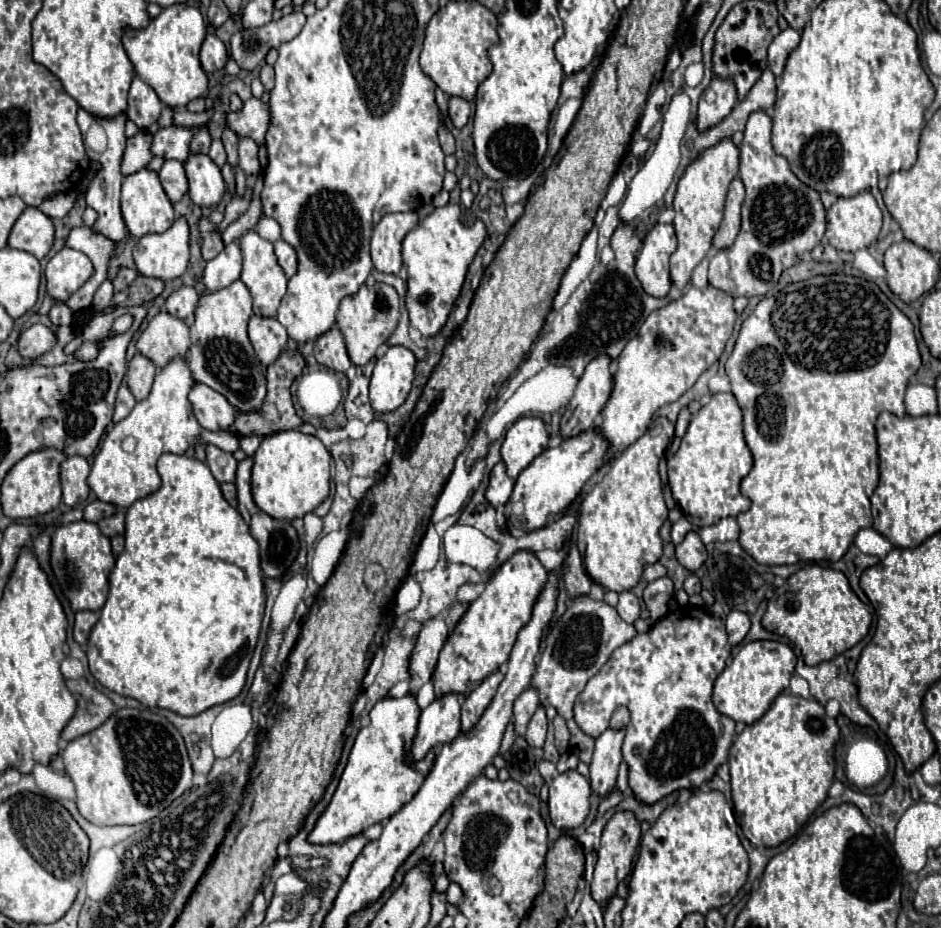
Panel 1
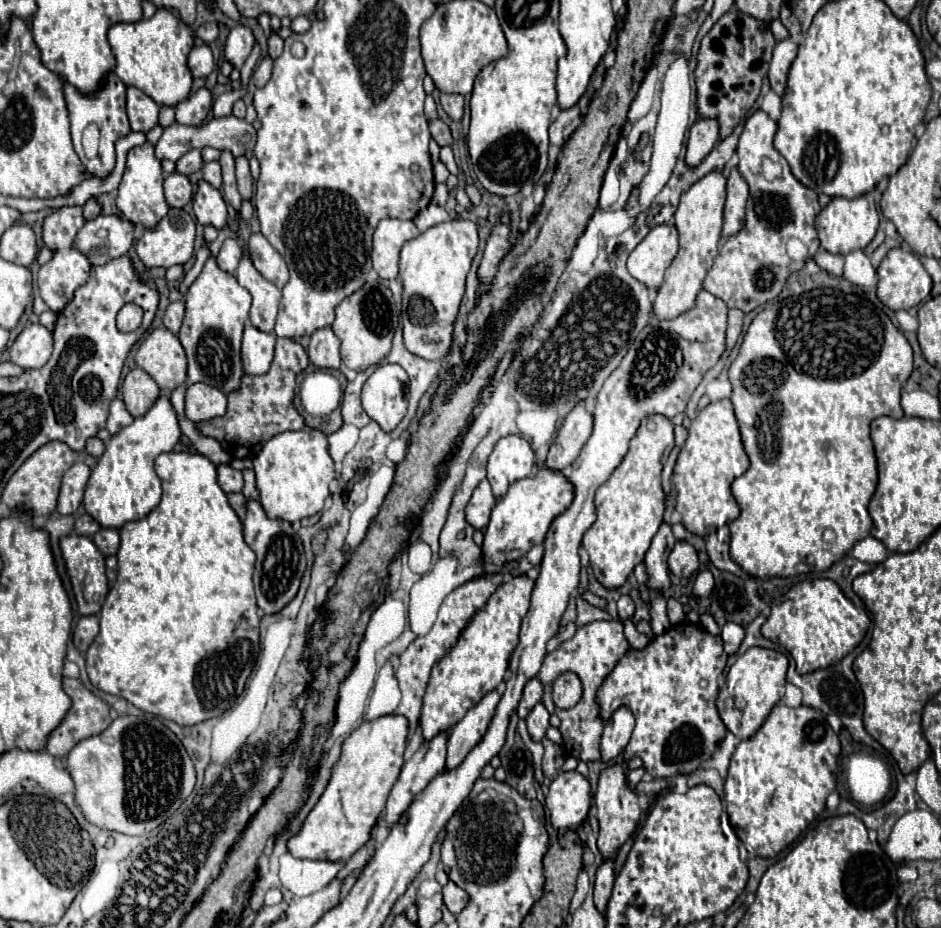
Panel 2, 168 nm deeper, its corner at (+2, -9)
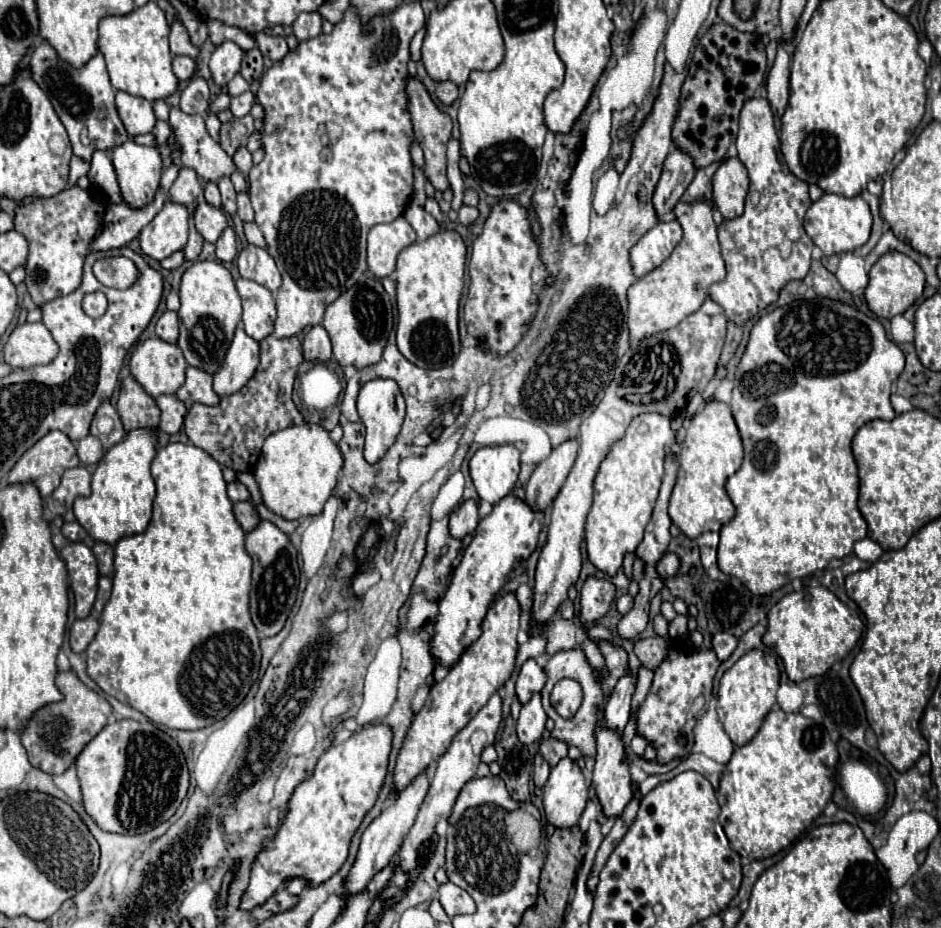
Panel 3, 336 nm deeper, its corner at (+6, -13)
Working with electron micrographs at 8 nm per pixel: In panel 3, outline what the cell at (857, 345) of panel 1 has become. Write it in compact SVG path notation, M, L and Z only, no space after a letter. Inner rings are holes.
M806 299L806 301L792 301L790 305L776 307L774 311L762 315L750 331L750 339L746 351L736 367L734 391L732 391L732 415L736 419L742 443L744 443L744 463L742 467L726 481L726 493L736 507L736 515L730 523L726 523L720 531L720 545L718 545L718 567L738 577L754 595L768 595L782 585L790 583L798 577L808 577L814 571L822 571L832 559L844 559L852 555L852 547L856 541L864 539L868 533L868 525L858 509L858 493L860 493L860 479L858 479L858 465L852 453L852 439L856 431L872 419L892 421L896 417L890 405L890 393L894 379L900 377L904 371L904 353L900 347L886 337L886 331L880 321L864 315L852 305L834 301L834 299Z

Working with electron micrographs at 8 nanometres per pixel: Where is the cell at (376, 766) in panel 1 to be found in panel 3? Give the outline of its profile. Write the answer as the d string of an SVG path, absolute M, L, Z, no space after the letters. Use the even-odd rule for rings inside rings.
M372 723L356 731L348 741L332 745L316 763L314 775L300 783L290 797L288 815L274 837L274 849L264 849L252 865L250 885L240 907L262 905L284 879L306 877L310 885L328 881L348 857L348 845L364 815L374 807L388 771L392 729Z

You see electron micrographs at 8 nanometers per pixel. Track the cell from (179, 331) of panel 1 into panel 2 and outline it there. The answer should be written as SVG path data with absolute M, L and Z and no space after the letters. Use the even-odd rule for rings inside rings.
M164 327L154 329L140 343L134 361L158 383L162 393L170 393L186 381L184 349L178 337Z

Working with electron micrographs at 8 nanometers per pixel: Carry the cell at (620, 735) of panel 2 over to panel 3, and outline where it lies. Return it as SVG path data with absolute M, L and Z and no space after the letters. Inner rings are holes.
M628 675L624 679L620 679L620 683L614 687L612 697L604 709L604 725L610 731L622 733L628 719L630 719L630 699L634 695L636 689L636 677Z

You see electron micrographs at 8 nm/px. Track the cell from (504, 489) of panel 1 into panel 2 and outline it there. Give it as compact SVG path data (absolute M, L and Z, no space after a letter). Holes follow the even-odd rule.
M484 479L472 493L468 505L466 505L466 521L482 531L486 525L488 525L488 519L490 519L490 511L492 507L496 505L496 497L492 495L492 489L490 489L490 483Z

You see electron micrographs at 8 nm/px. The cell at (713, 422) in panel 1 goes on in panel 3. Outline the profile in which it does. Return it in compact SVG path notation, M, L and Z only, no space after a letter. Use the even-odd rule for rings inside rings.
M708 401L688 423L678 457L680 469L670 497L670 519L688 539L696 539L704 531L720 531L720 527L734 517L734 505L724 485L726 479L740 469L742 457L742 441L730 407L720 401Z

